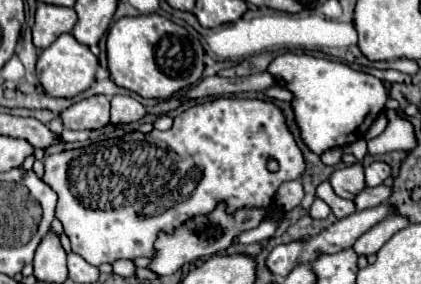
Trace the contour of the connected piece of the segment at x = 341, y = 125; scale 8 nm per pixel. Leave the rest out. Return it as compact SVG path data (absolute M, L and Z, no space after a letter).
M284 53L270 63L268 71L274 77L284 79L286 89L294 93L292 105L302 139L308 145L308 149L318 155L322 155L328 149L346 147L362 139L370 125L386 109L388 95L382 81L368 73L354 71L352 67L340 61L314 57L306 53Z

